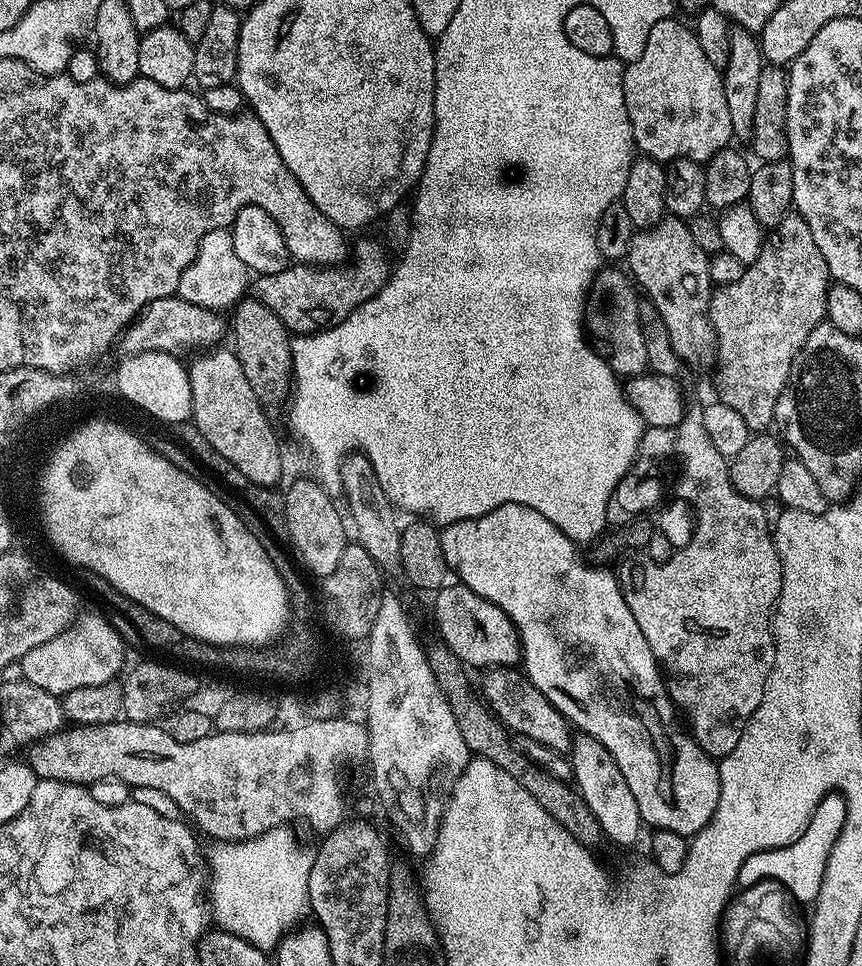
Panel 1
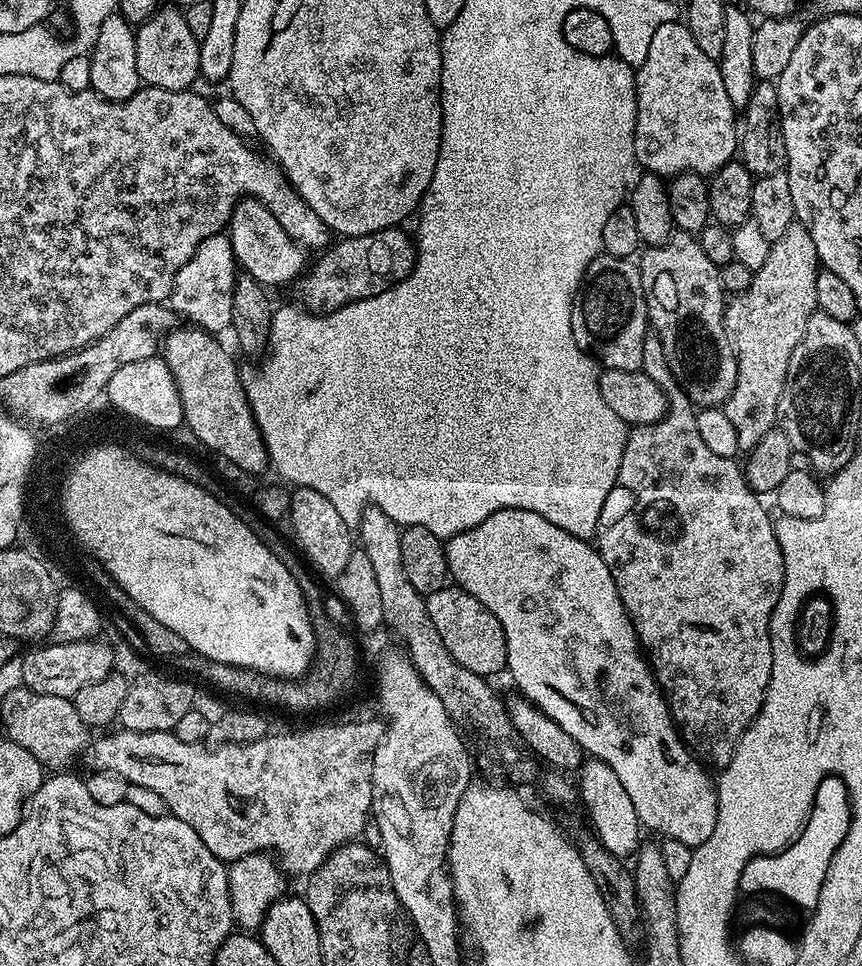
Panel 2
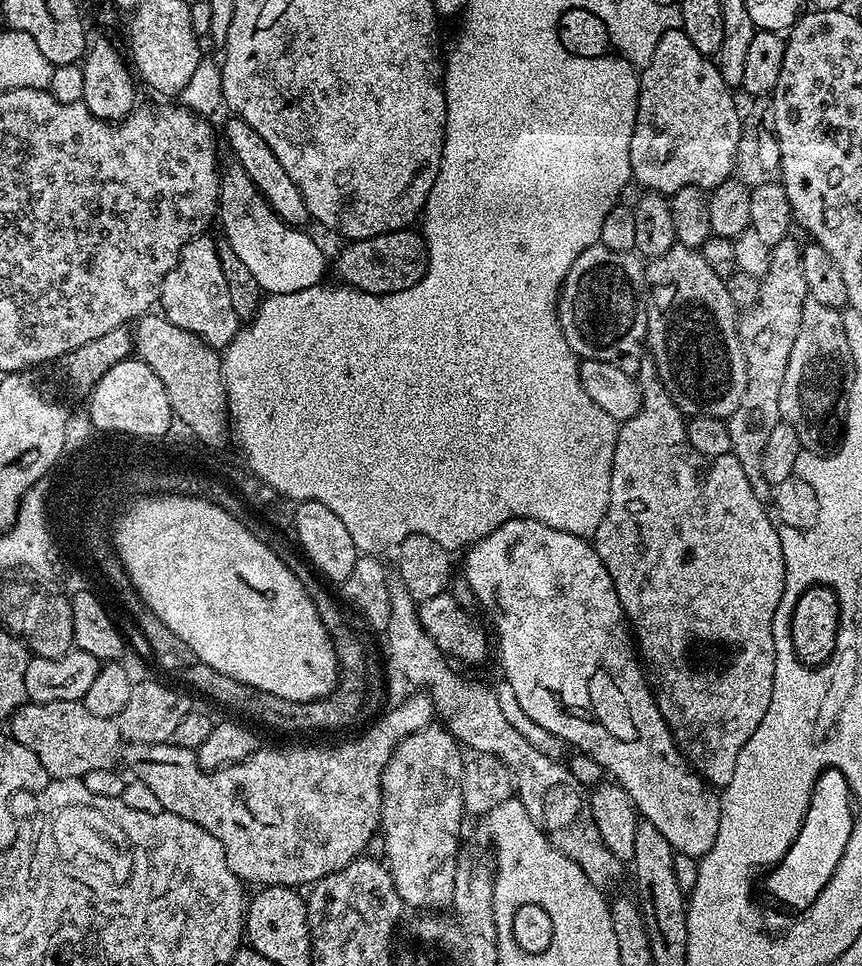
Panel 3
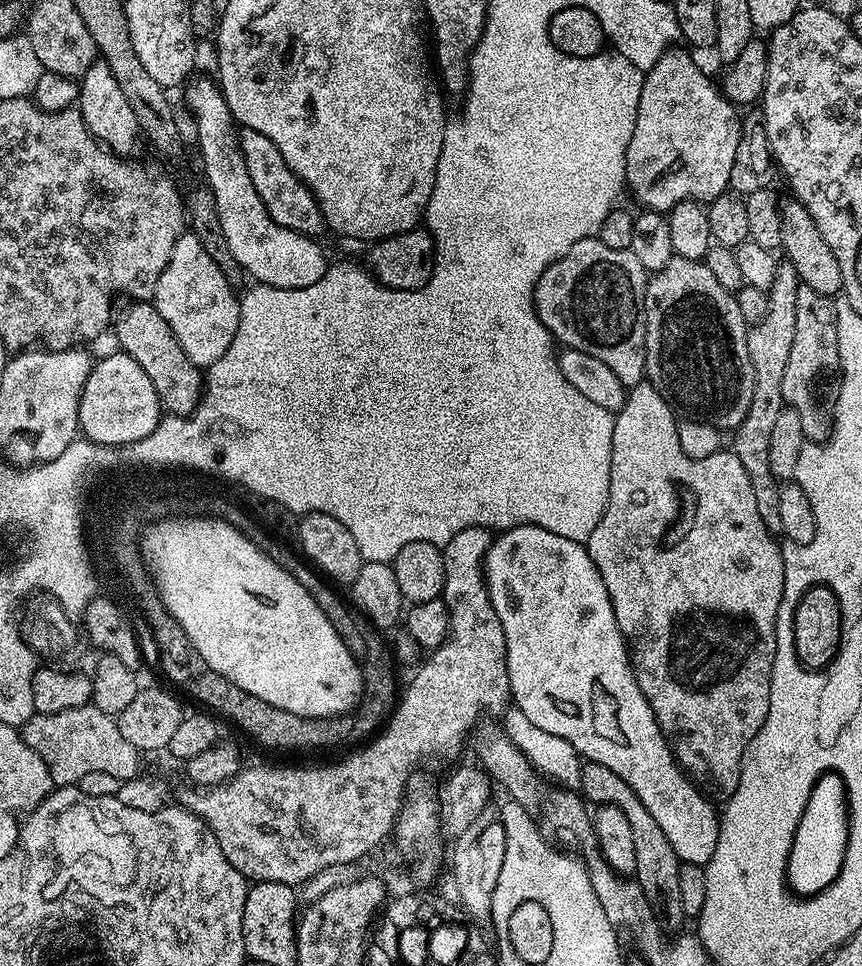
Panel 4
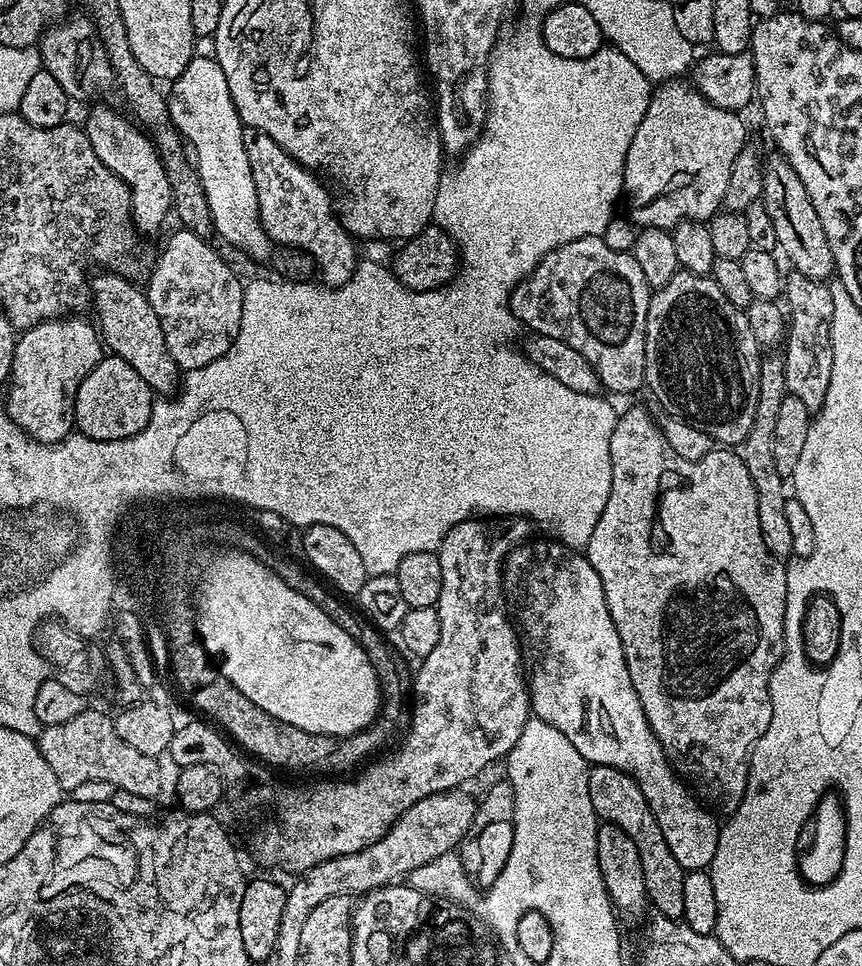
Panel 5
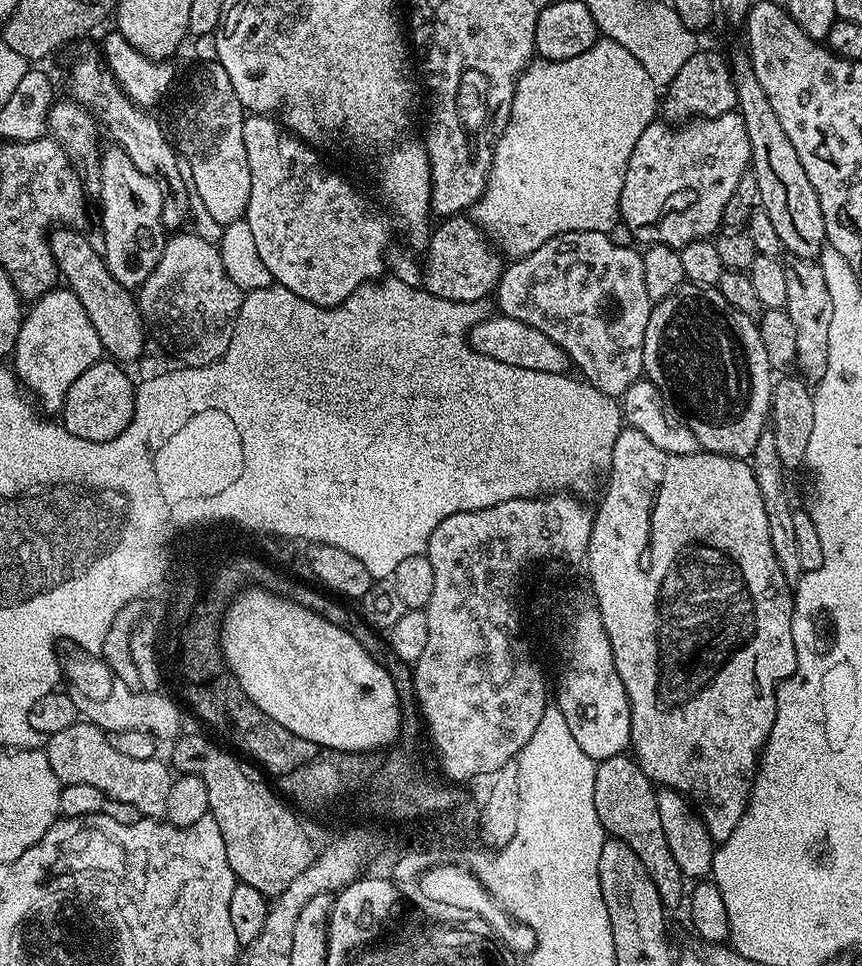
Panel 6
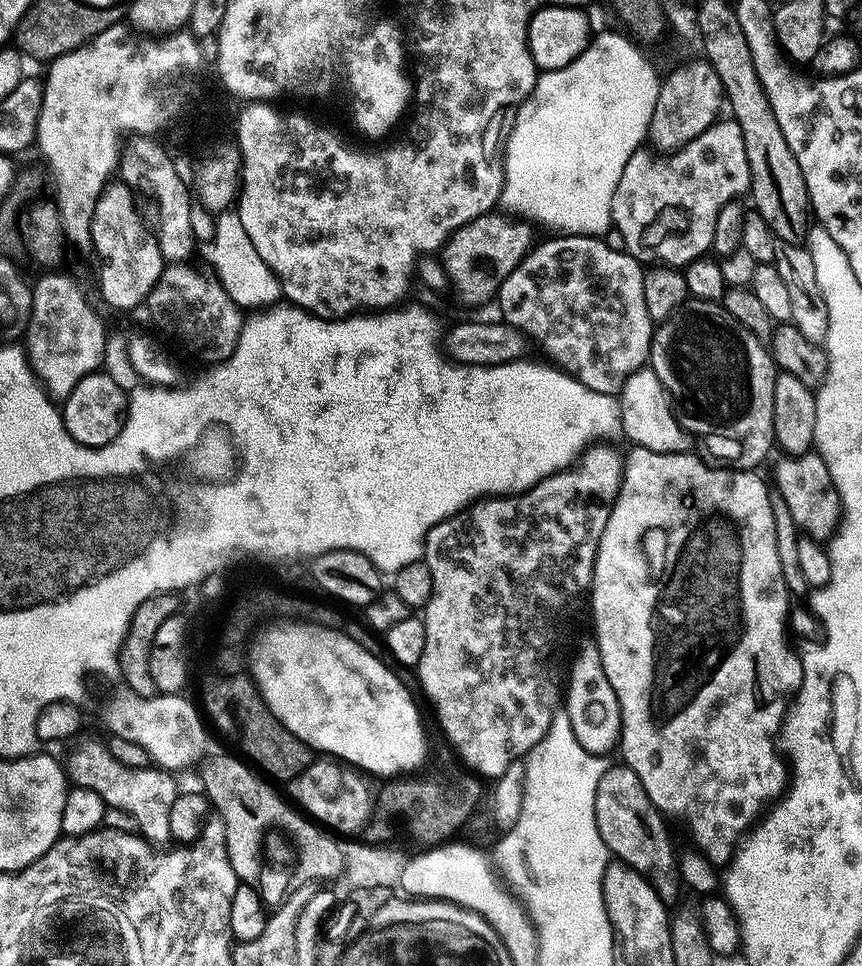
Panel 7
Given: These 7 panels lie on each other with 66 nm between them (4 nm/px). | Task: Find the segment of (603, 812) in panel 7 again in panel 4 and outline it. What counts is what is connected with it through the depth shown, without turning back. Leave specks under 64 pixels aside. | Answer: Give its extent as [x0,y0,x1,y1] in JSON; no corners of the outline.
[578,760,685,929]

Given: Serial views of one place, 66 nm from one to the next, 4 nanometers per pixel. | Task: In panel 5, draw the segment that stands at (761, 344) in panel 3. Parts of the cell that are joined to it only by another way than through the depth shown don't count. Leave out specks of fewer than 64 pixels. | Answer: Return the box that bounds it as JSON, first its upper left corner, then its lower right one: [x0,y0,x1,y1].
[739,354,794,562]

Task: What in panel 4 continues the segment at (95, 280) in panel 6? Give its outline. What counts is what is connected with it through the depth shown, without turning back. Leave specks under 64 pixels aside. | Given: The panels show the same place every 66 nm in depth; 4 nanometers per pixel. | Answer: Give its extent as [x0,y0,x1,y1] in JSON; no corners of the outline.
[114,302,206,416]

